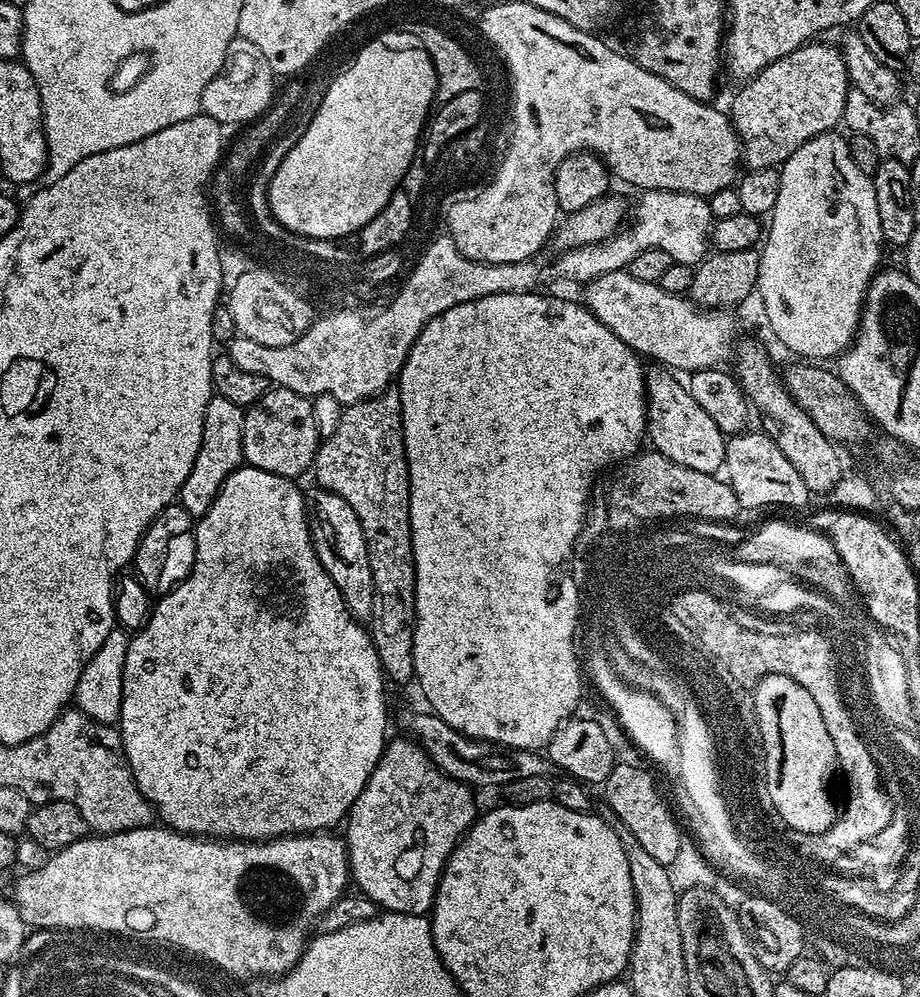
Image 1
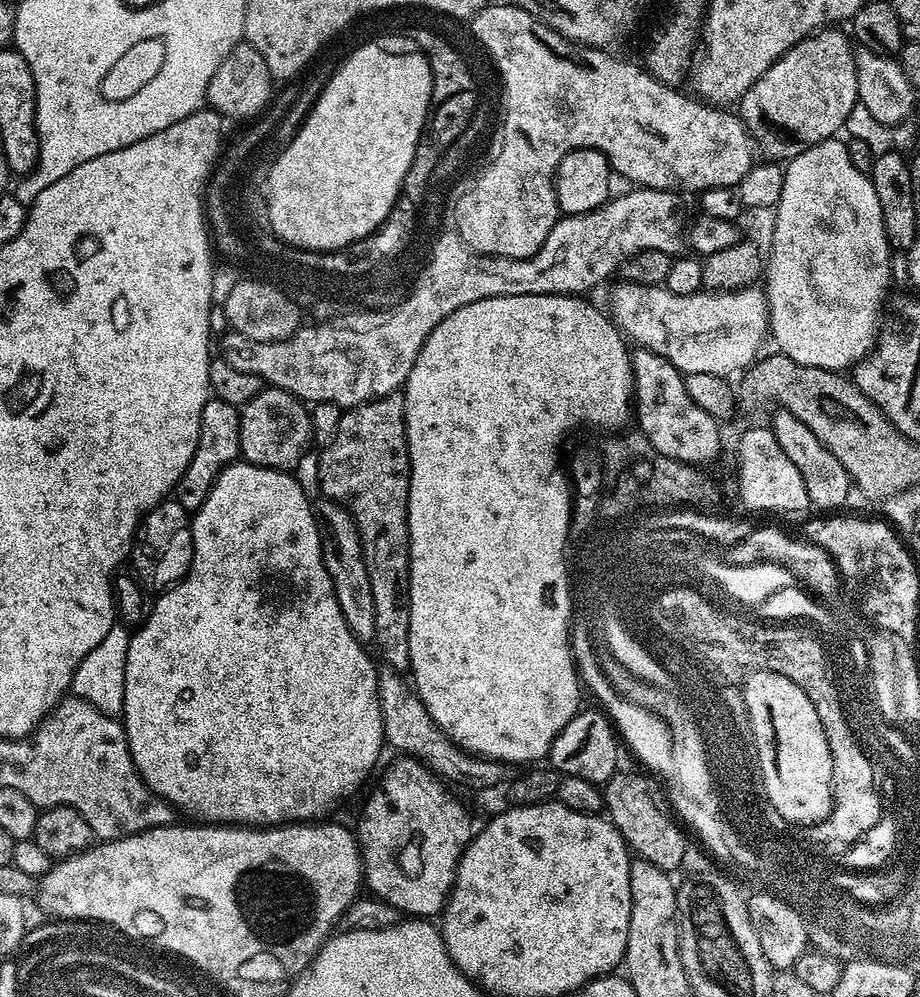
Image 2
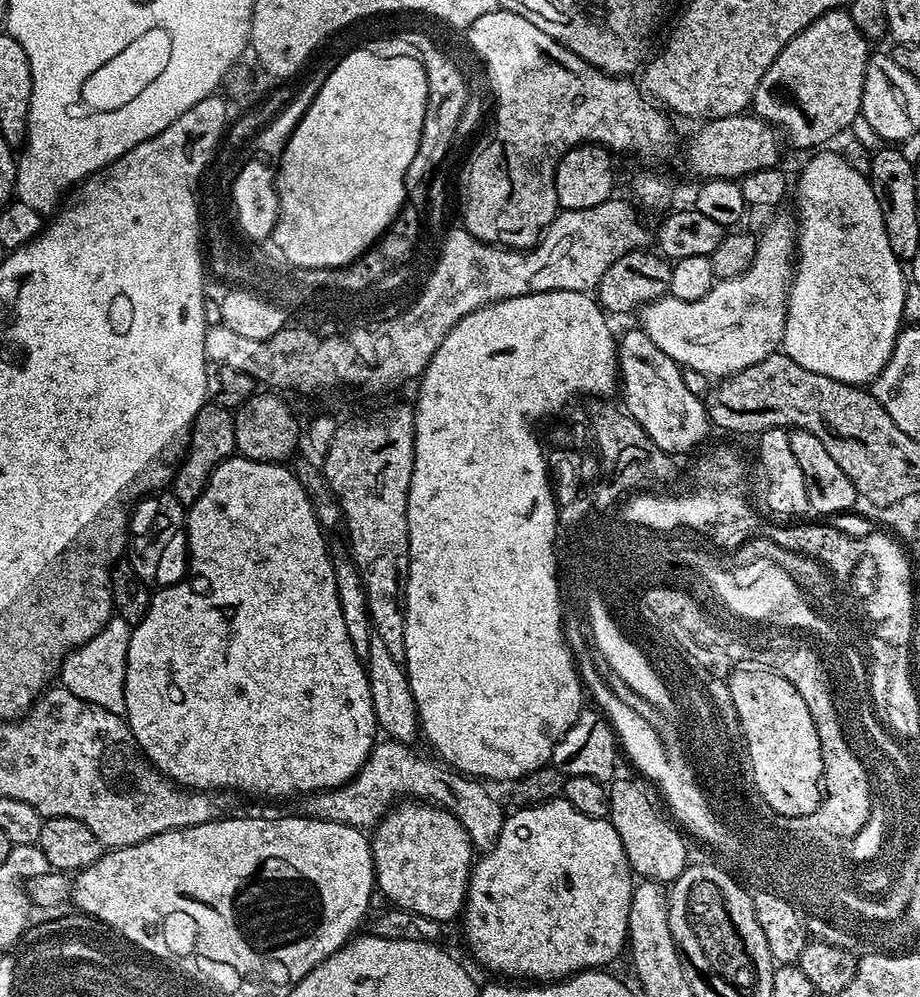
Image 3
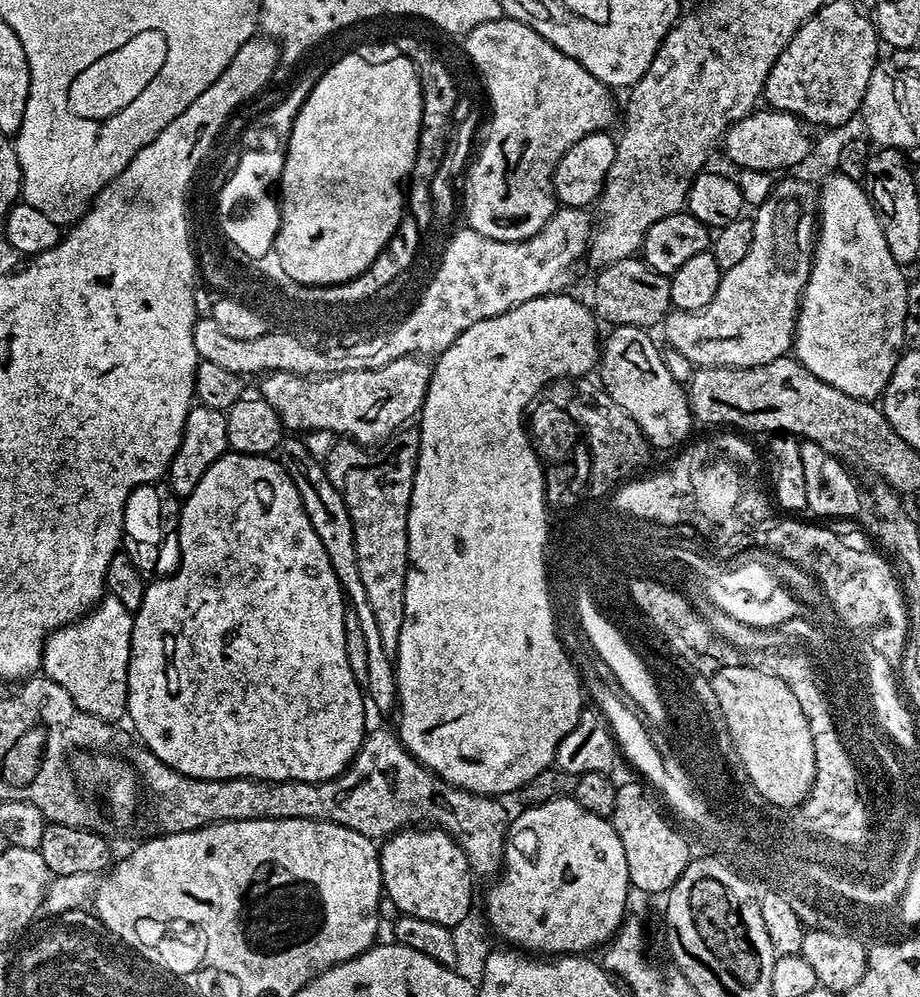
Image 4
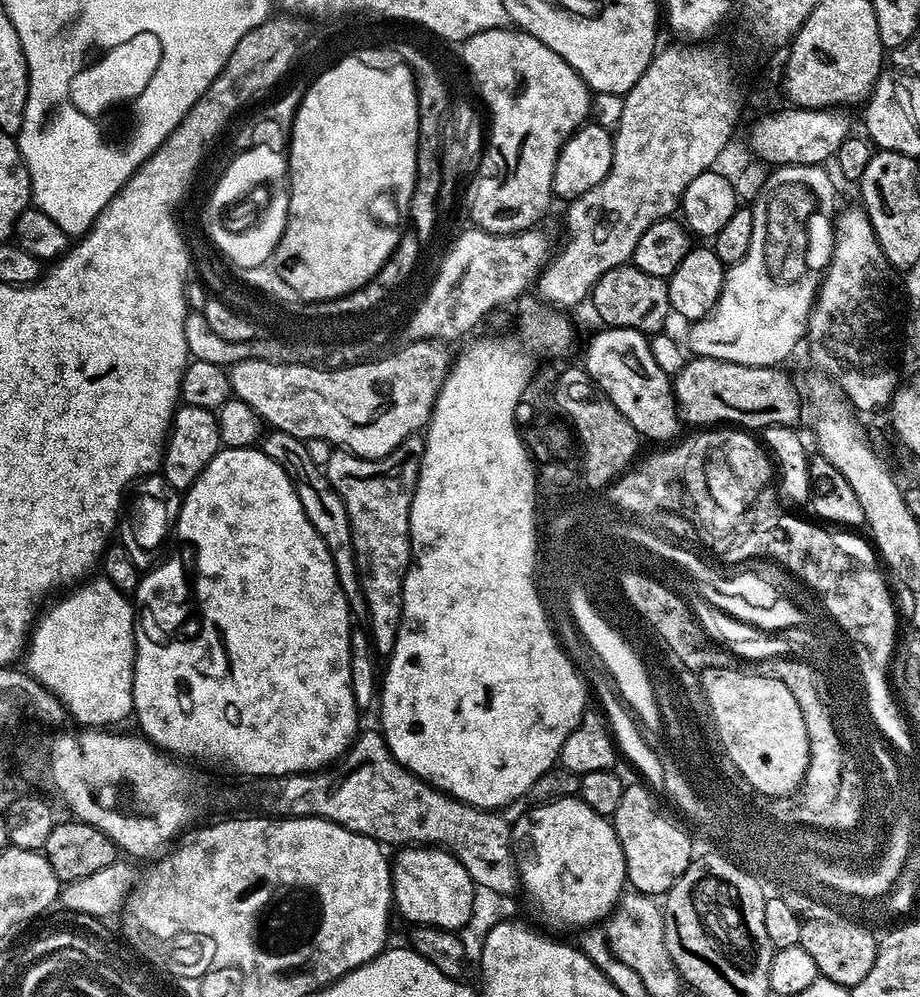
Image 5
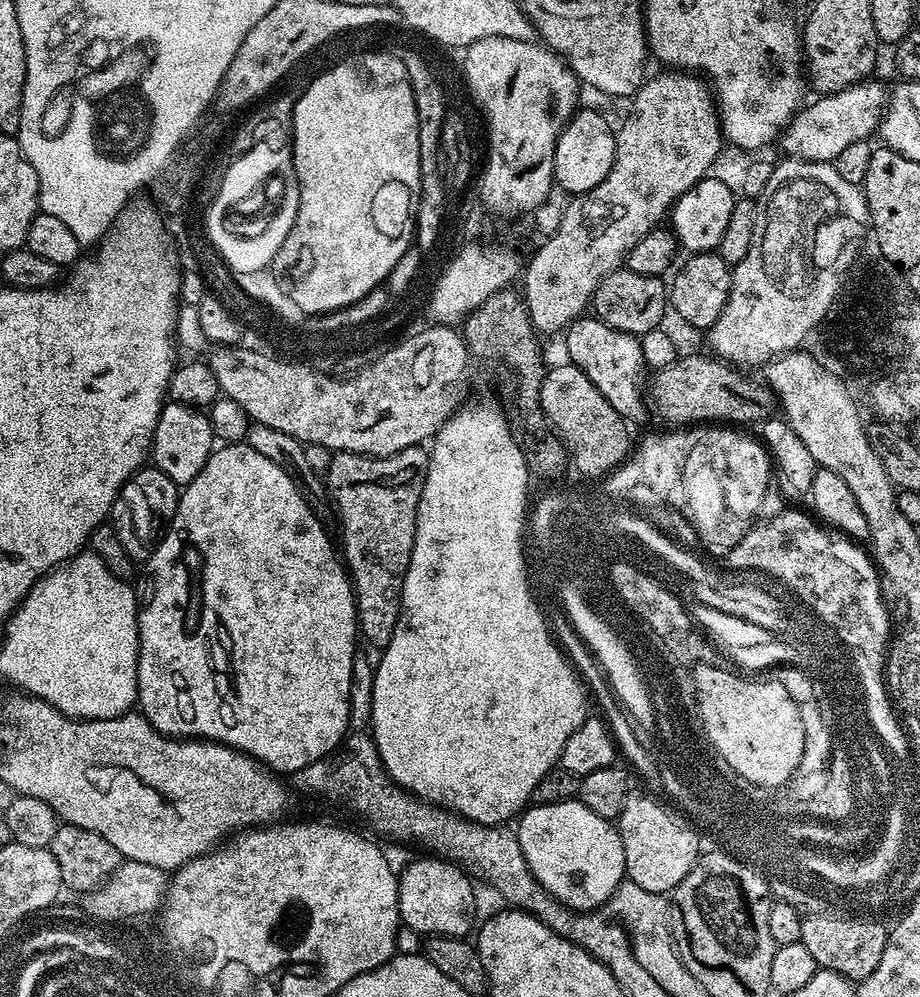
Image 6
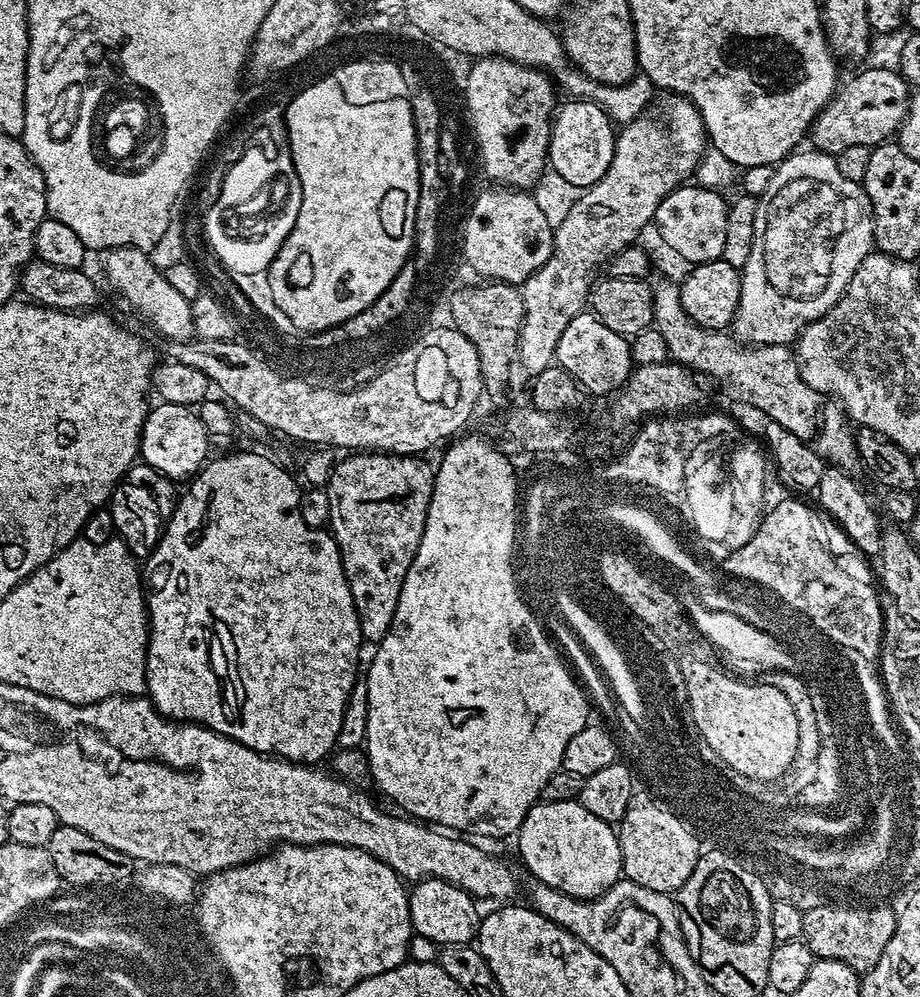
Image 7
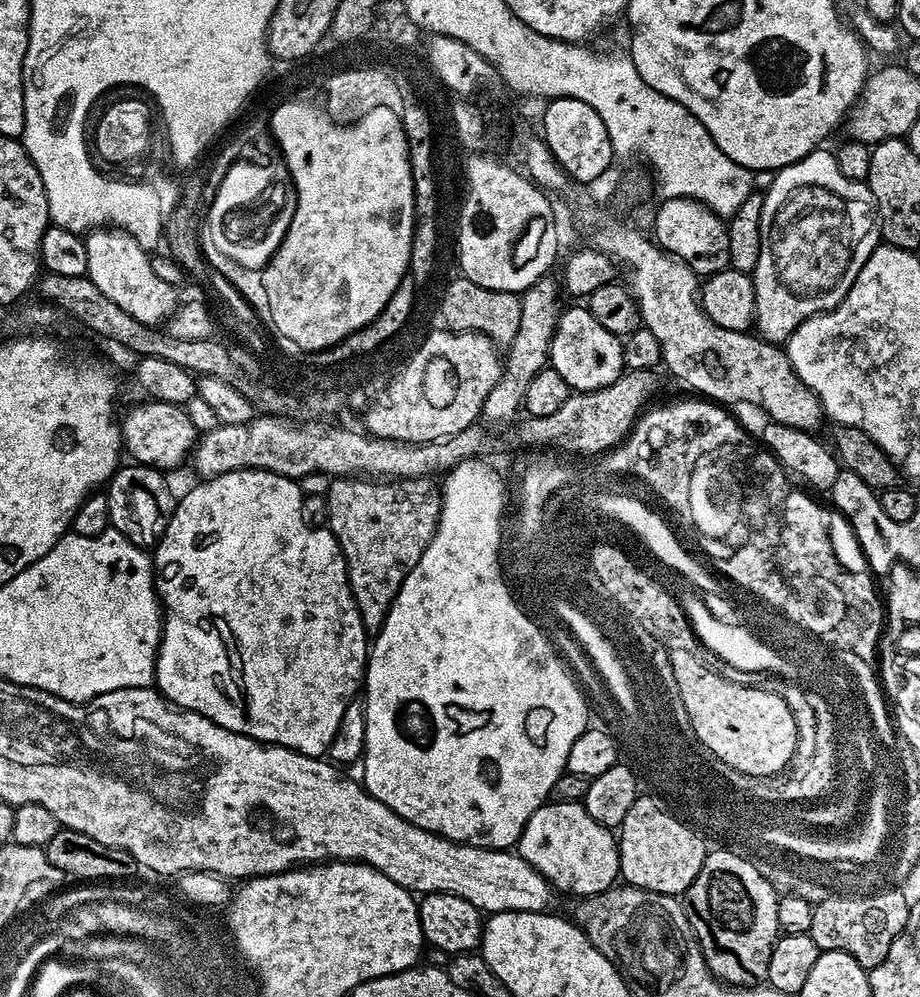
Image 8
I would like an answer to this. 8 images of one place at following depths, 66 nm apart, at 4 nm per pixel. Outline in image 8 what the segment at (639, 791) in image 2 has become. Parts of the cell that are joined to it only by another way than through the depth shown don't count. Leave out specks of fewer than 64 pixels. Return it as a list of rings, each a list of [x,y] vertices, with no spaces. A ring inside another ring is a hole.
[[[637,795],[634,806],[630,806],[626,818],[620,823],[620,876],[623,883],[633,884],[647,892],[679,897],[687,893],[694,878],[698,878],[698,870],[702,870],[706,840],[692,829],[695,827],[689,826],[679,815],[661,806],[651,795],[648,796]]]

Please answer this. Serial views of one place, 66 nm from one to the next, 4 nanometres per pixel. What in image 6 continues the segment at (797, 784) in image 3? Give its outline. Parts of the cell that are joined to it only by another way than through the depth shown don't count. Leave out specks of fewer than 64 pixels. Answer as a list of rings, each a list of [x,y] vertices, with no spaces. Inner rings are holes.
[[[697,664],[691,669],[696,710],[700,713],[700,725],[704,728],[708,741],[722,758],[726,758],[726,762],[730,762],[730,766],[734,766],[738,774],[742,774],[742,778],[749,779],[758,786],[782,786],[792,777],[794,770],[798,770],[804,749],[802,714],[798,714],[794,698],[786,694],[786,689],[775,678],[745,678],[720,667],[716,664]]]

